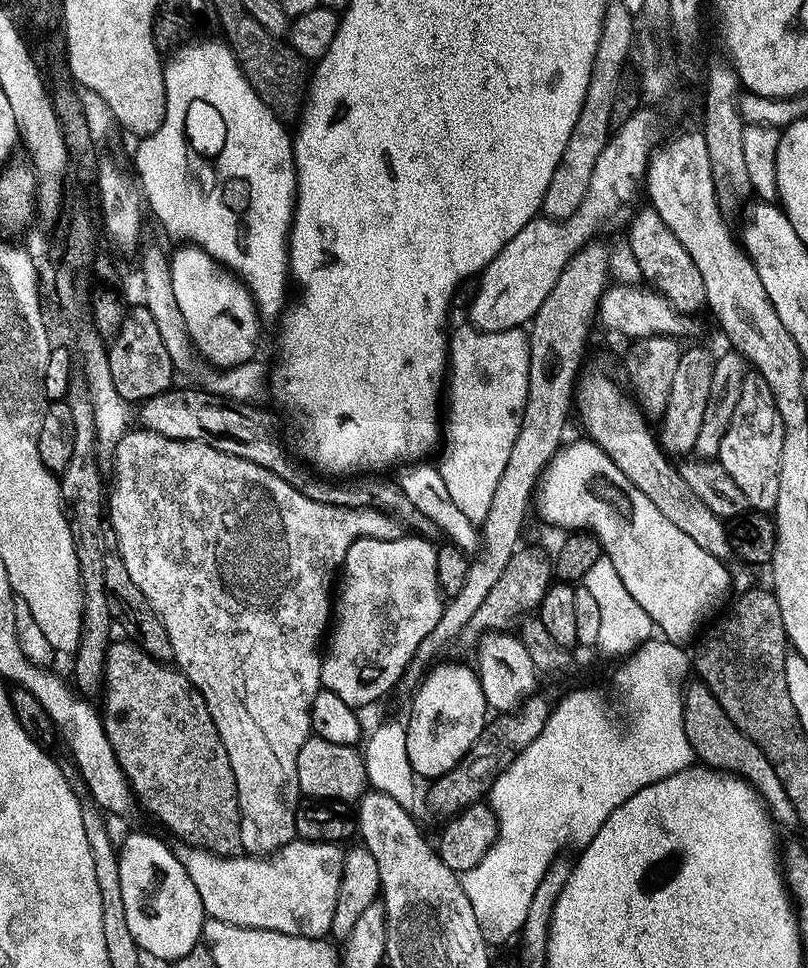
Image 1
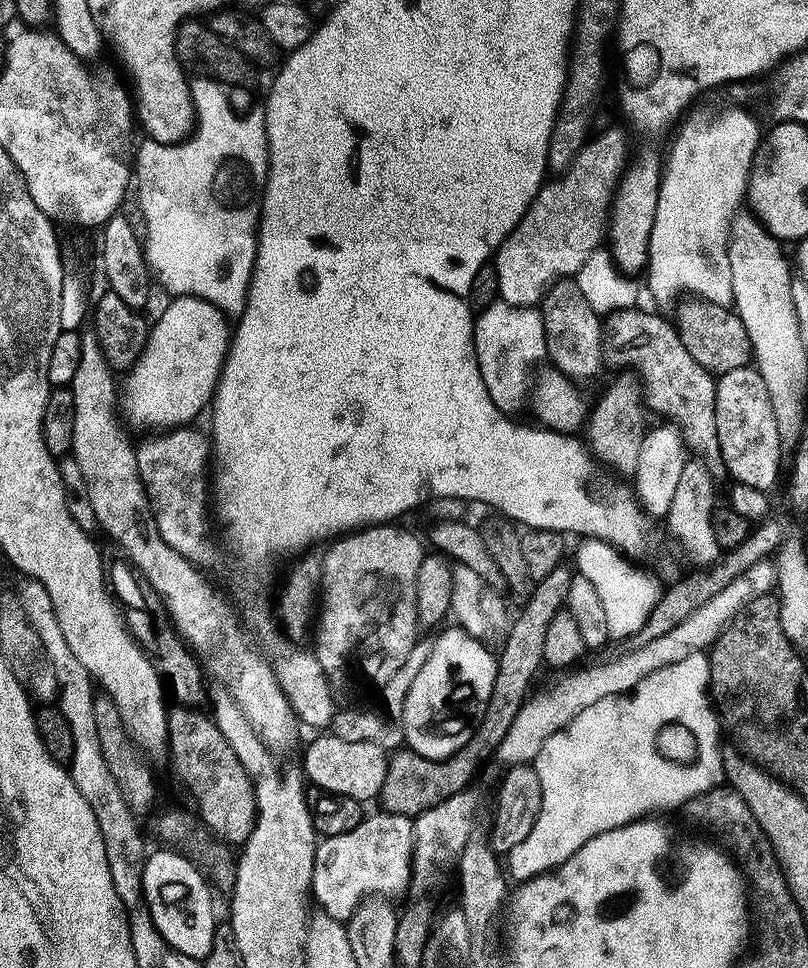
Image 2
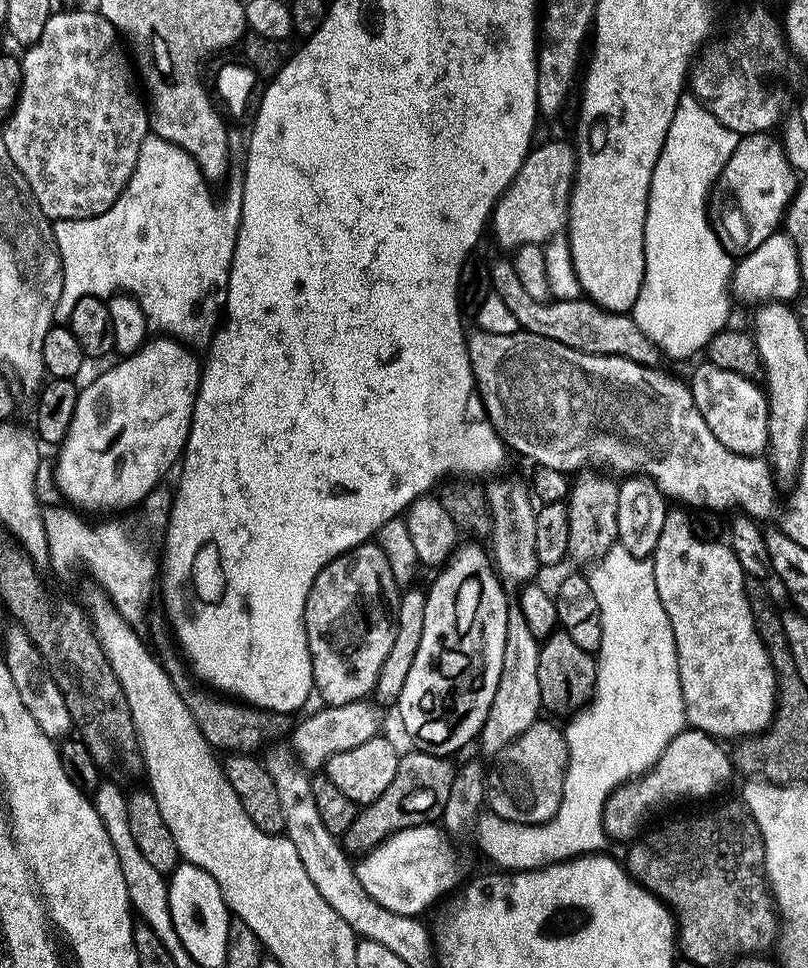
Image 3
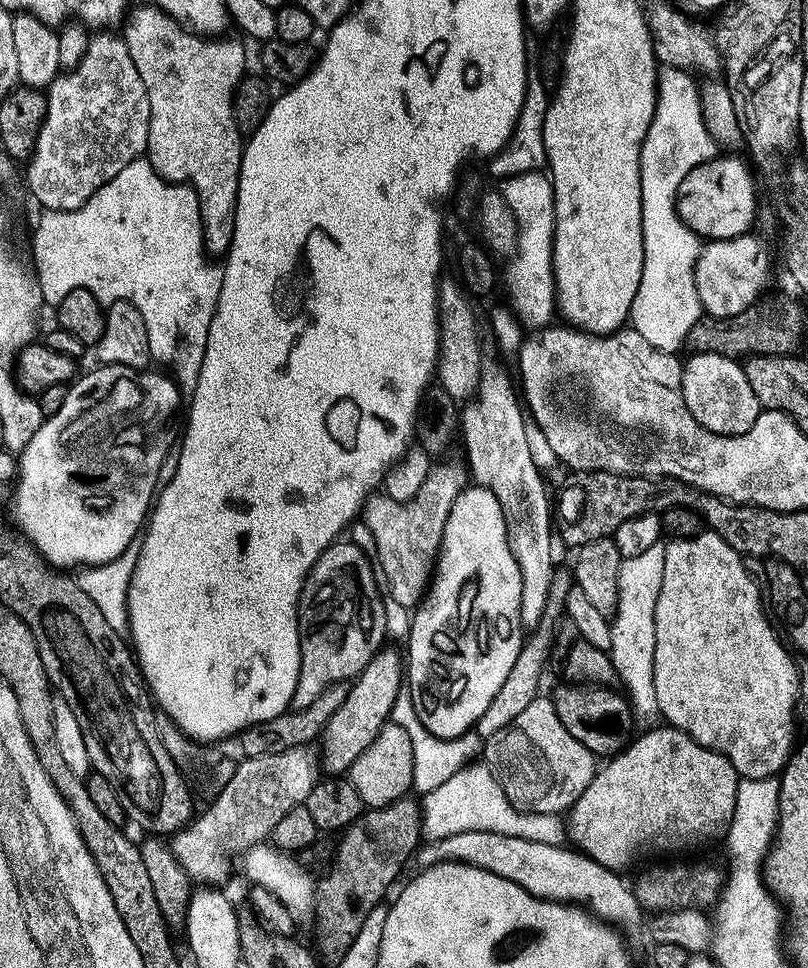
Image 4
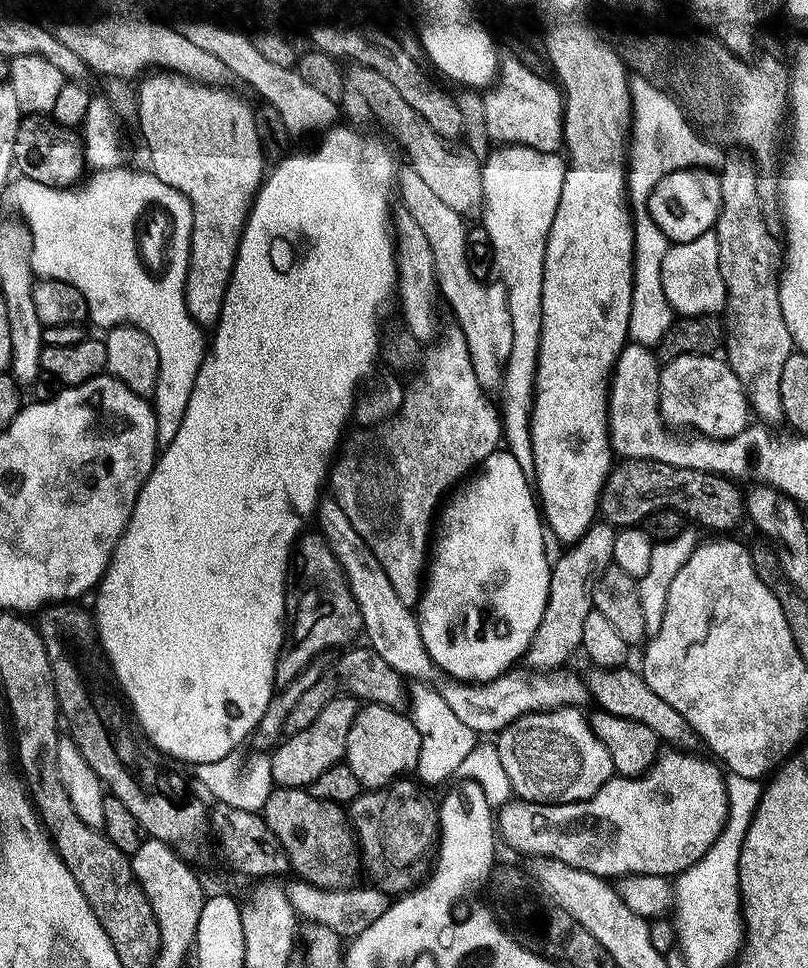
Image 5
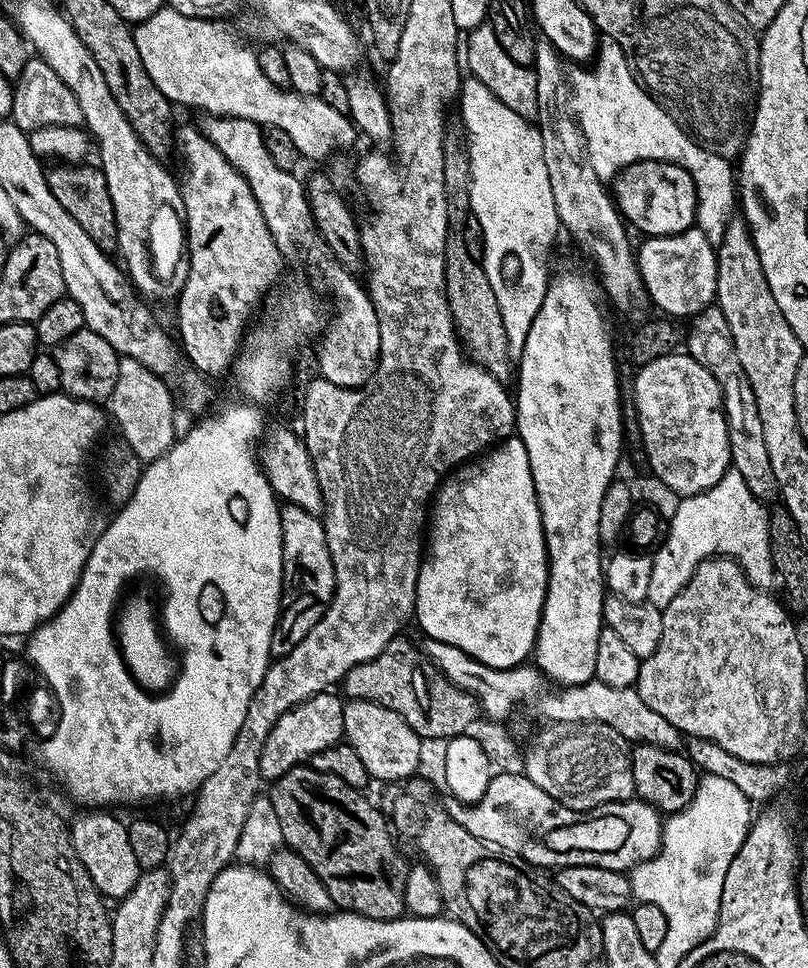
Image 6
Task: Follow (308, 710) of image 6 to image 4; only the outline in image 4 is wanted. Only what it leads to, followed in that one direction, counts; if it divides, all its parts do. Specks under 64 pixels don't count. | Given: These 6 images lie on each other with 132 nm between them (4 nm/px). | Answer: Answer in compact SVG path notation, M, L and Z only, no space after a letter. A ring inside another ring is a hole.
M388 647L377 652L376 657L361 670L359 676L351 681L346 702L342 702L342 706L334 710L330 722L324 727L324 754L322 750L320 764L327 775L347 773L355 758L366 750L366 746L370 746L370 742L389 721L395 699L398 698L406 680L406 666L401 653L399 656L394 650L395 647Z

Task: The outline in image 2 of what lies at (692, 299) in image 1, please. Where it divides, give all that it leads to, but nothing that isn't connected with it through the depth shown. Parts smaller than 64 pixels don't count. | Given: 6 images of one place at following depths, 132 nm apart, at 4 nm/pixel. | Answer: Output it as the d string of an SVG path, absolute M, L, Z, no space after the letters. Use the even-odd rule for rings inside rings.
M689 301L679 306L676 318L674 317L674 325L692 360L713 376L747 367L751 361L751 344L746 328L735 311L725 305L708 301Z

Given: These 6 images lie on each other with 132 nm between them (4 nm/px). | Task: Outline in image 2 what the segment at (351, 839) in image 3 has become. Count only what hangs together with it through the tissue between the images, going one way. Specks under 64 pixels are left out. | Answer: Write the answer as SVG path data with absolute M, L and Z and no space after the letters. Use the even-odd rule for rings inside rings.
M561 564L546 578L537 581L531 589L528 599L521 607L522 612L508 630L502 654L497 655L496 677L490 690L490 698L486 702L486 710L476 724L474 734L458 751L440 761L422 758L409 748L395 749L389 755L386 778L378 797L379 807L383 811L395 816L415 818L472 784L470 782L476 774L478 764L497 751L528 698L530 684L538 668L543 665L542 649L547 627L565 607L573 577L573 571L570 568L568 570L567 565Z

